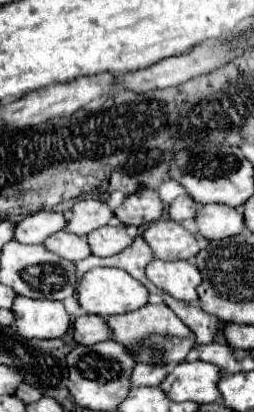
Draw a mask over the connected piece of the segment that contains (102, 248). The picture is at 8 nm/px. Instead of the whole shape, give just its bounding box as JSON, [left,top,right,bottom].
[87,223,133,257]

